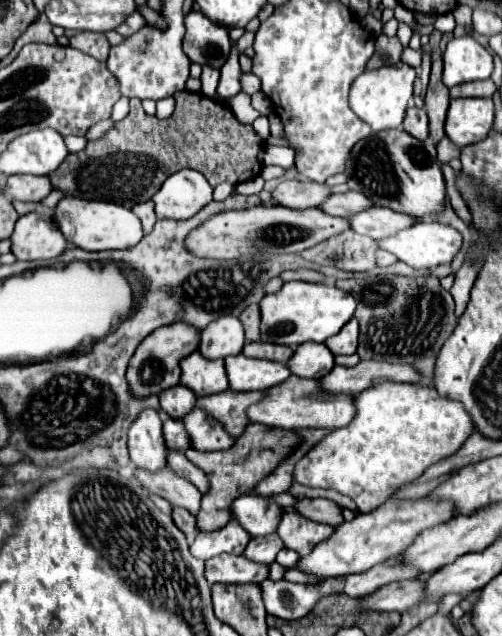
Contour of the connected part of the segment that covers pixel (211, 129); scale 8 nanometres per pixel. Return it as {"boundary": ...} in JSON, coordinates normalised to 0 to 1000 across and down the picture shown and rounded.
{"boundary":[[[359,143],[347,149],[347,159],[351,159],[351,175],[343,178],[343,184],[315,187],[315,184],[291,181],[279,156],[259,156],[259,178],[251,187],[235,190],[231,200],[215,206],[203,219],[175,222],[175,228],[163,237],[135,244],[124,253],[124,259],[100,272],[108,297],[127,300],[131,307],[239,319],[263,329],[279,316],[303,313],[307,303],[319,297],[319,291],[363,263],[382,263],[406,272],[422,294],[446,285],[458,285],[470,291],[470,288],[506,281],[518,272],[514,241],[526,231],[526,219],[518,219],[518,212],[506,206],[502,197],[482,197],[446,162],[406,153],[398,146]]]}

